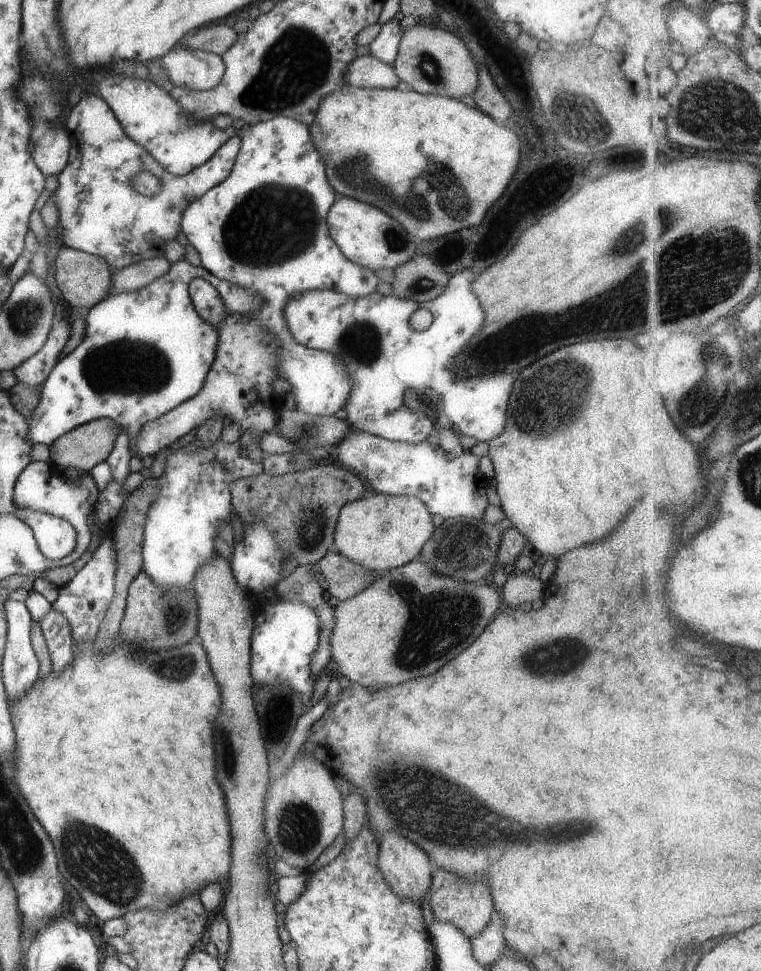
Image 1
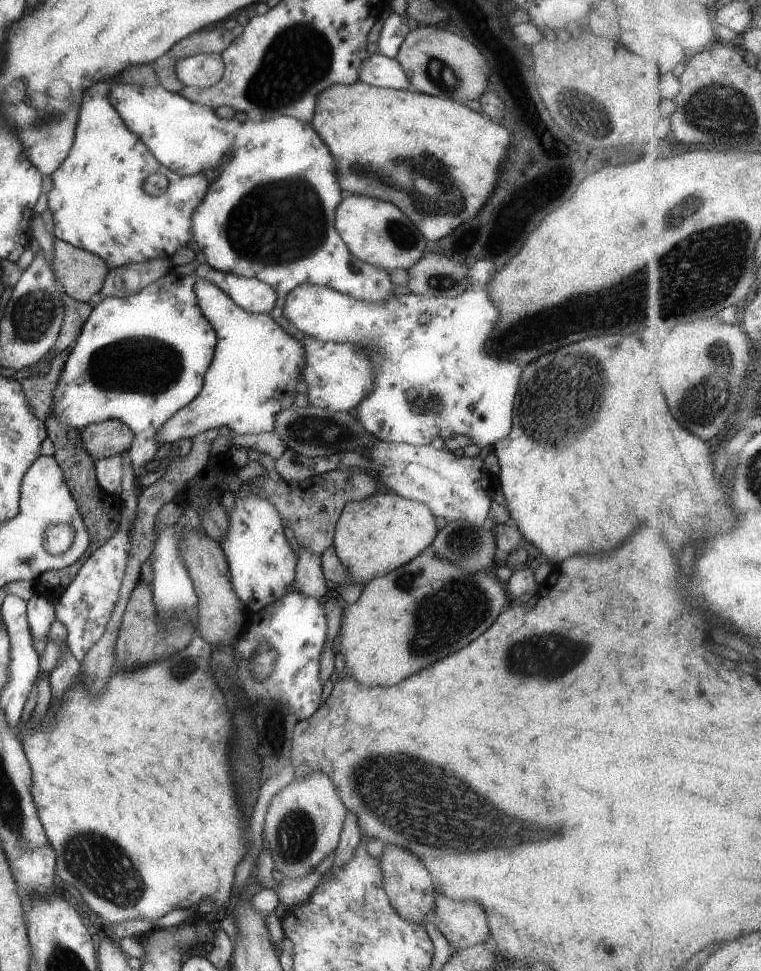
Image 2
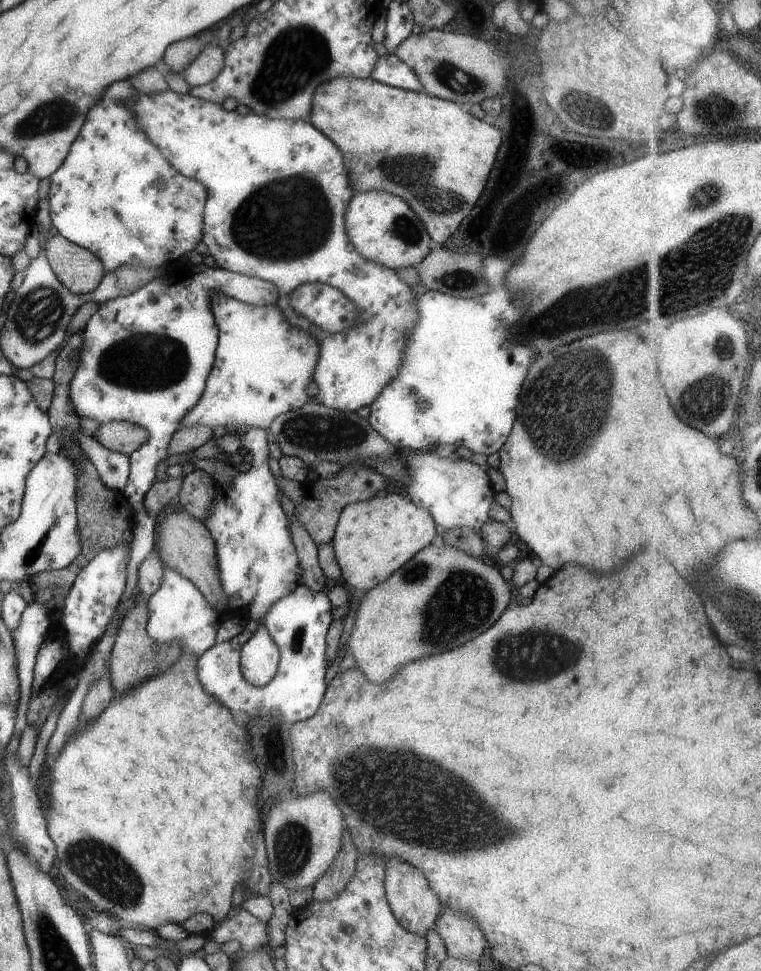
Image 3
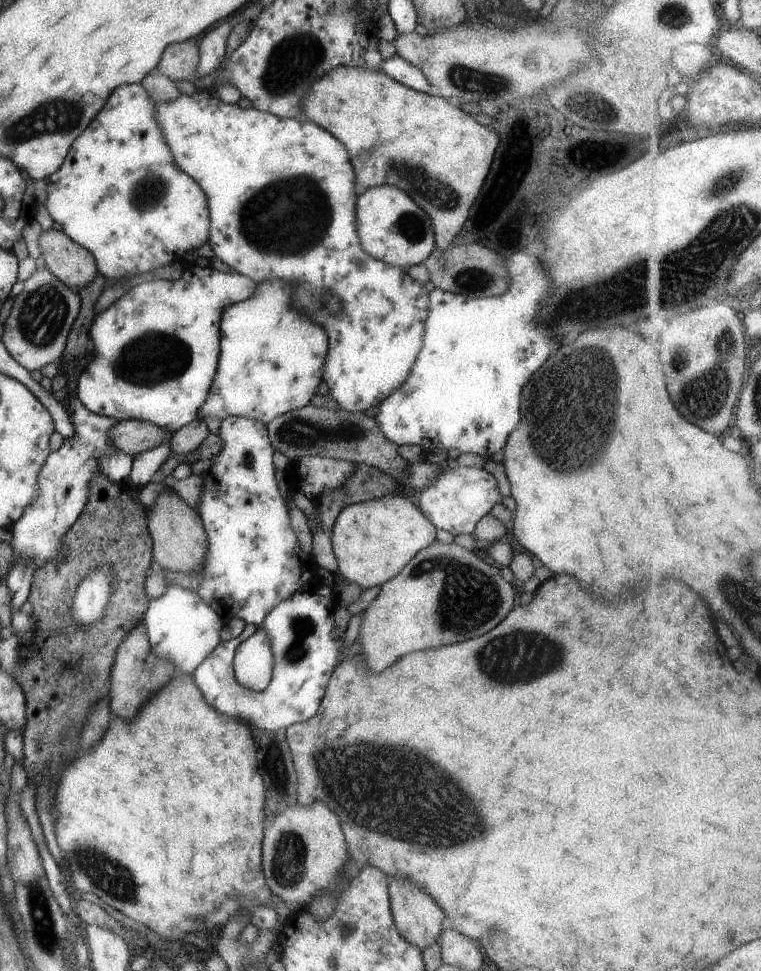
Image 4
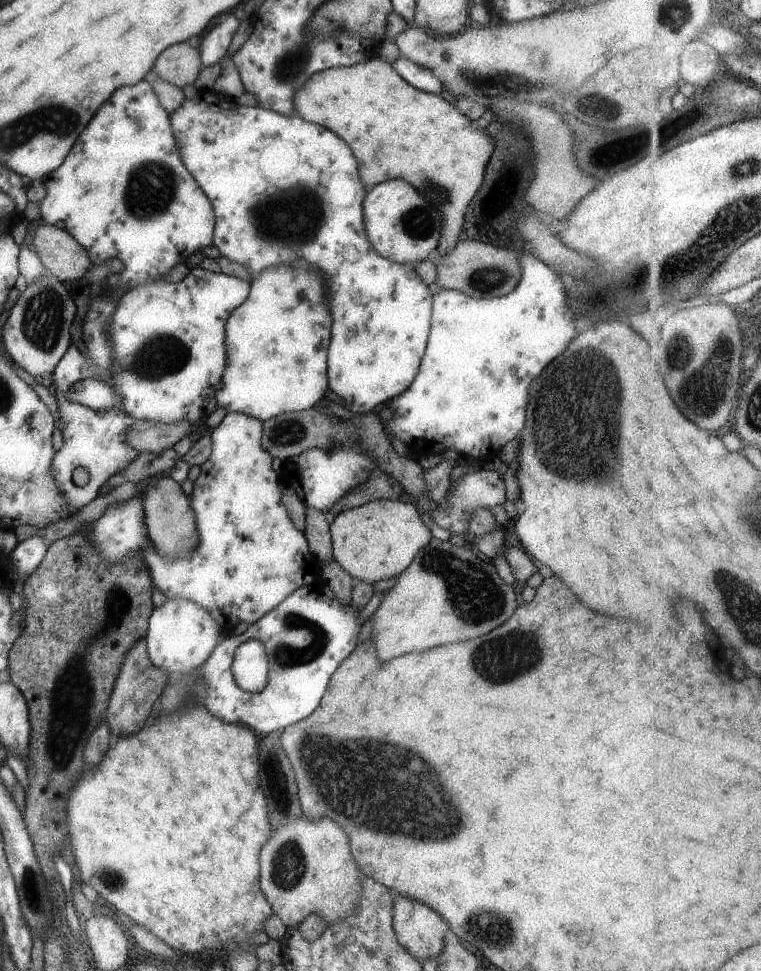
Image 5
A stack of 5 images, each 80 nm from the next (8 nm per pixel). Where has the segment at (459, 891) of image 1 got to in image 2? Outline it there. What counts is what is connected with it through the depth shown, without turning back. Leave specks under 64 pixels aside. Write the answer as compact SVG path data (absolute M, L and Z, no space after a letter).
M435 892L429 920L455 951L485 943L490 936L484 910L472 901L456 901Z

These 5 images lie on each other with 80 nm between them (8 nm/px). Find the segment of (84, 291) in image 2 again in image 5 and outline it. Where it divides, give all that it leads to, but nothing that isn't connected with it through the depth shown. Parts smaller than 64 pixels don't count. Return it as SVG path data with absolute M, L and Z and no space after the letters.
M43 222L34 230L31 242L46 272L70 286L91 264L87 251L65 229Z

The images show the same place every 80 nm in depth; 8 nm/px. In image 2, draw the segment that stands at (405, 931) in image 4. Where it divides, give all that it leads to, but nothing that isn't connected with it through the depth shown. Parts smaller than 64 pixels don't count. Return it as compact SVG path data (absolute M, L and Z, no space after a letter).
M391 842L383 843L383 851L378 859L383 889L389 898L389 904L402 919L416 925L423 924L423 919L429 918L429 914L433 910L435 890L432 876L422 865L422 861Z

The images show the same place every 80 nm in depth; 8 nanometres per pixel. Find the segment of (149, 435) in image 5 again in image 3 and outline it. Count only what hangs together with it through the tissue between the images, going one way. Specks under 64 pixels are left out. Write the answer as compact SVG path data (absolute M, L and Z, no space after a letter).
M110 421L99 423L97 430L91 437L109 452L117 452L129 455L139 444L147 438L147 432L139 428L137 424L125 421Z

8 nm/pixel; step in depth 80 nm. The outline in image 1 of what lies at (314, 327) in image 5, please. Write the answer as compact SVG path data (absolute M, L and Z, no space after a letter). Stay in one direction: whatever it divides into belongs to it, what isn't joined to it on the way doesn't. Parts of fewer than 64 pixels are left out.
M193 277L188 284L188 293L197 314L217 329L214 359L195 396L163 413L163 416L147 421L140 428L140 432L128 440L130 453L138 458L157 453L191 430L197 430L213 416L222 419L230 416L240 435L249 430L262 435L273 428L280 415L279 408L283 404L284 396L278 398L271 389L271 382L278 378L276 340L271 335L266 335L255 319L244 319L239 313L226 313L222 298L208 281Z

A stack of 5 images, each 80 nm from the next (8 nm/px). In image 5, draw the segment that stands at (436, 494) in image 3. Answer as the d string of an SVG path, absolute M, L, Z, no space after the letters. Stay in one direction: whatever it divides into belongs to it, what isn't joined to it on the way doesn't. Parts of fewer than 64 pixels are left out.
M479 468L473 472L465 473L459 480L450 484L447 495L447 508L441 508L436 504L435 510L431 511L431 520L437 526L448 530L451 535L463 535L467 526L468 516L474 508L487 507L490 509L496 504L503 504L506 500L505 486L502 476L487 468Z

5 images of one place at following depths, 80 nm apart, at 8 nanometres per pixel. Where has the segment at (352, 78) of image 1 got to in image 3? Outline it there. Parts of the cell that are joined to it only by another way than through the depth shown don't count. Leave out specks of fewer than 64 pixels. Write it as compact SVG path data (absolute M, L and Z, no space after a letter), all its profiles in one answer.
M393 54L378 56L370 76L373 80L389 86L423 92L417 75Z

